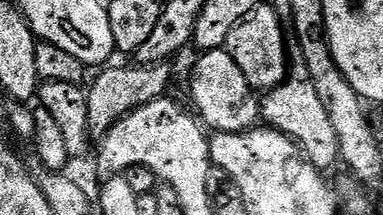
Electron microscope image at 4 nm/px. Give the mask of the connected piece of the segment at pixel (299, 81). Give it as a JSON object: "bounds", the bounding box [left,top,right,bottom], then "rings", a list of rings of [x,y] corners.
{"bounds":[259,42,341,170],"rings":[[[294,42],[288,44],[288,75],[277,88],[267,89],[259,97],[259,102],[261,121],[283,136],[295,140],[308,163],[321,170],[329,170],[341,163],[338,134],[334,134],[330,117],[326,115],[326,109],[314,91],[314,82],[310,82],[306,58],[302,58],[302,50]]]}

